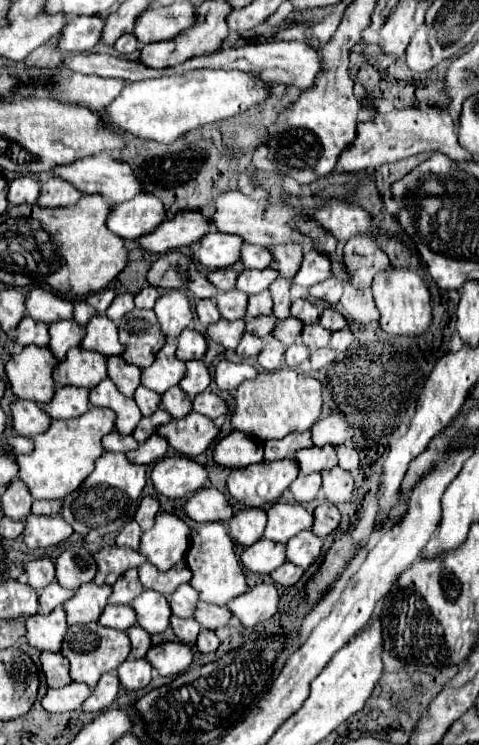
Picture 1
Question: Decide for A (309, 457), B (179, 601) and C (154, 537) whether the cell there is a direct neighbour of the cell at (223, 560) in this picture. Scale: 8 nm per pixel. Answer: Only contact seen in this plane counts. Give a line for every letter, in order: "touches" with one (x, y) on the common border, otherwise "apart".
A: apart
B: touches (195, 590)
C: touches (189, 545)

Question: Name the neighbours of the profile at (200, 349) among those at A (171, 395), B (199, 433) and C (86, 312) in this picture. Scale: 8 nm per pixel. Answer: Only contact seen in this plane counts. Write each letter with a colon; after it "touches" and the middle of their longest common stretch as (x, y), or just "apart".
A: apart
B: apart
C: apart

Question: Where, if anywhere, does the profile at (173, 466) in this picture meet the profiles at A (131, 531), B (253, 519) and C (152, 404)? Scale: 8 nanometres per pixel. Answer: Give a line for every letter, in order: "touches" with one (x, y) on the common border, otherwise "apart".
A: apart
B: apart
C: apart

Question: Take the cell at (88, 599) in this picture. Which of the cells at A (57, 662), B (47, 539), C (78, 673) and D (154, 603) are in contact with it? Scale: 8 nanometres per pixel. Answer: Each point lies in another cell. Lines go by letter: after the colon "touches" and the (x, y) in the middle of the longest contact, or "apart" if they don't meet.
A: apart
B: apart
C: touches (83, 623)
D: apart

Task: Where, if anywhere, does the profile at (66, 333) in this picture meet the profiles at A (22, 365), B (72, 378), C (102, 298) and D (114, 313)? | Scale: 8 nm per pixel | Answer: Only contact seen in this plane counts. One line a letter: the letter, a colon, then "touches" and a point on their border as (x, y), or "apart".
A: touches (53, 354)
B: touches (67, 352)
C: apart
D: apart

